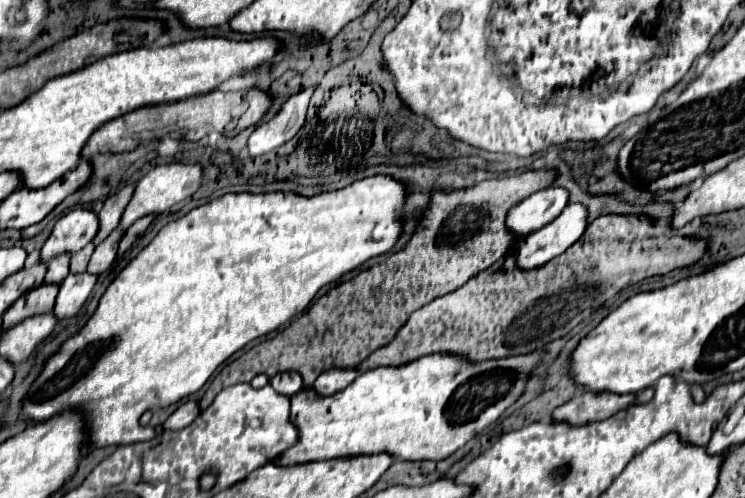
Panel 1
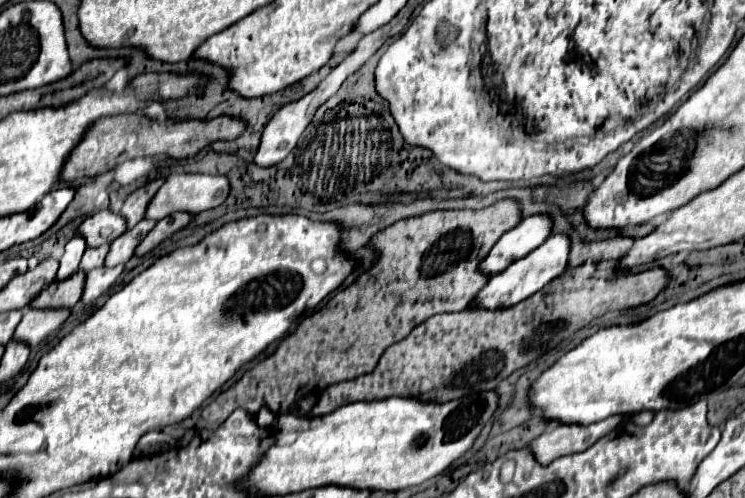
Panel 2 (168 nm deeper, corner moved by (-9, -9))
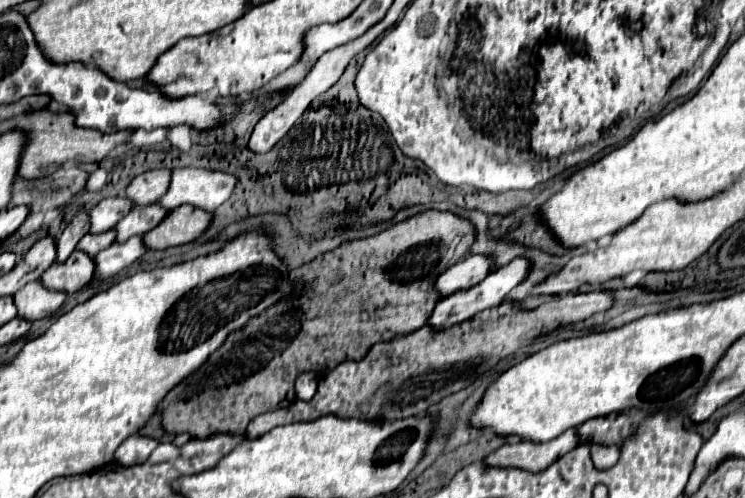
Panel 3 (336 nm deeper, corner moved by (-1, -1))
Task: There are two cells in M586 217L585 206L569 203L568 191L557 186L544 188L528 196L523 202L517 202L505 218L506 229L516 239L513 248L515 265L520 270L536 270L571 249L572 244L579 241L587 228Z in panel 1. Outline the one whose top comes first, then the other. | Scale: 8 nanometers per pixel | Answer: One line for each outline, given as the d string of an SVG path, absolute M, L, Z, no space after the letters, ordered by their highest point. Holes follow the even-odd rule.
M557 186L544 188L507 212L505 226L515 239L522 239L552 222L569 203L568 191Z
M568 203L564 211L557 218L554 218L552 222L540 228L540 230L536 230L533 234L515 241L513 248L515 265L519 266L520 270L536 270L541 266L547 265L547 262L559 257L566 250L571 249L572 244L579 241L579 238L581 238L587 228L586 217L587 210L585 206L577 203Z

